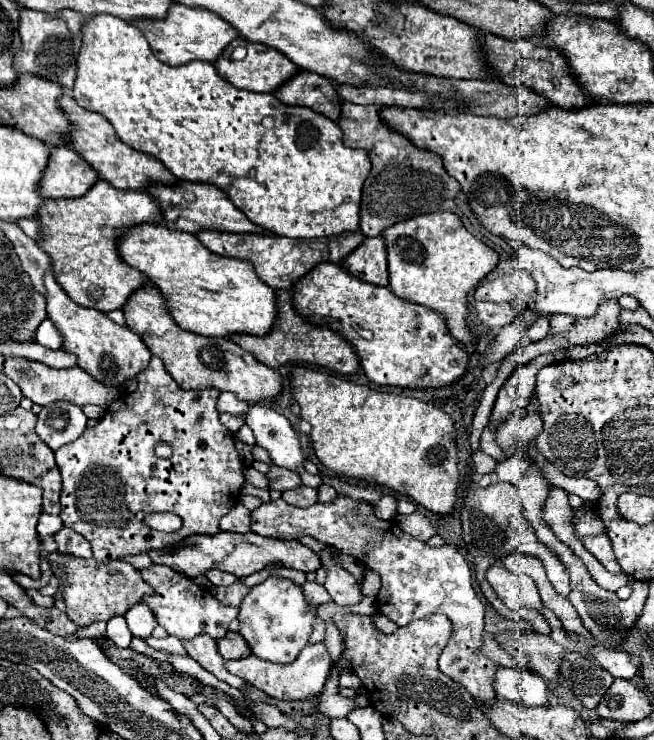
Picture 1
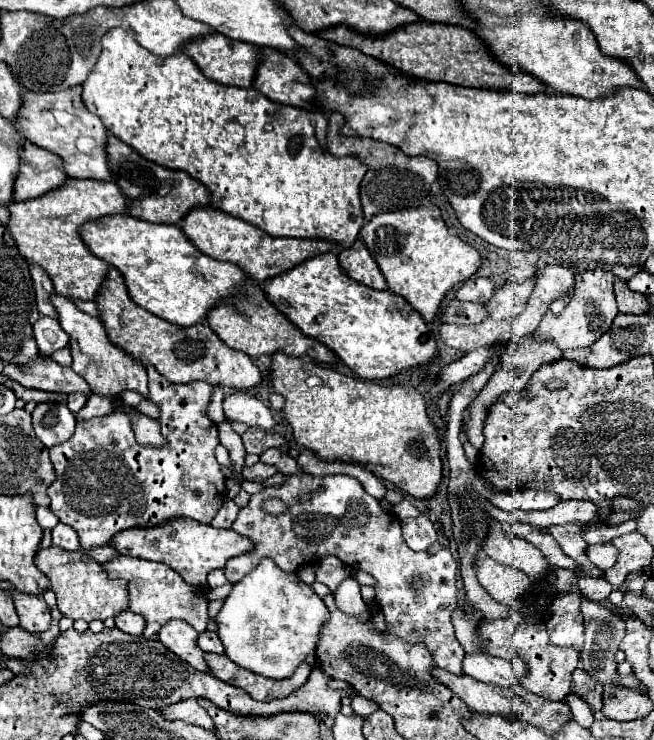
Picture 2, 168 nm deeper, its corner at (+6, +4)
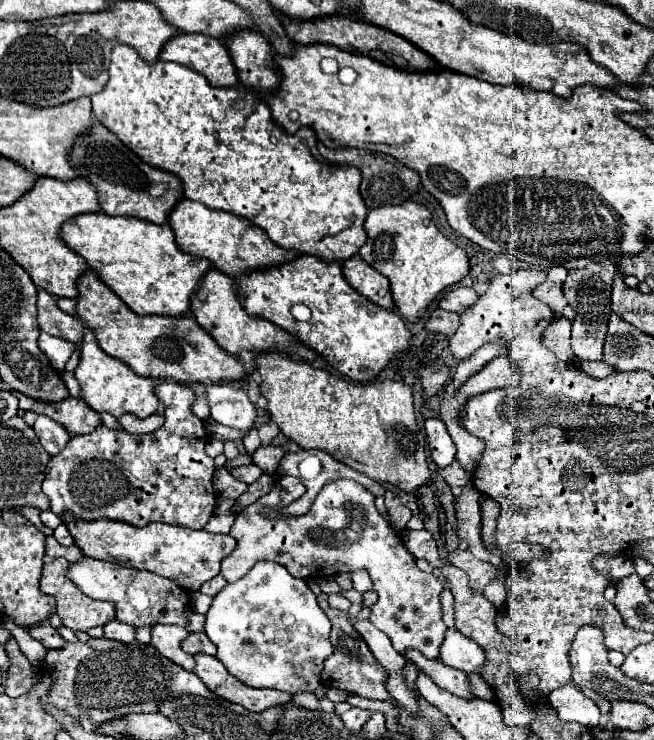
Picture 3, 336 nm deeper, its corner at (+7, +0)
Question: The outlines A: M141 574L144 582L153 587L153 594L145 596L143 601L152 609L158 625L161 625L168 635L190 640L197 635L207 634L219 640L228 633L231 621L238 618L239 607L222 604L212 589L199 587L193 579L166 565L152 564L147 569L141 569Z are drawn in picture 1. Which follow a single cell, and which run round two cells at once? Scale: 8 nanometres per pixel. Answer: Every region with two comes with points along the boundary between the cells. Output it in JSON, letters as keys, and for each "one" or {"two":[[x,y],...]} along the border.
{"A":"one"}

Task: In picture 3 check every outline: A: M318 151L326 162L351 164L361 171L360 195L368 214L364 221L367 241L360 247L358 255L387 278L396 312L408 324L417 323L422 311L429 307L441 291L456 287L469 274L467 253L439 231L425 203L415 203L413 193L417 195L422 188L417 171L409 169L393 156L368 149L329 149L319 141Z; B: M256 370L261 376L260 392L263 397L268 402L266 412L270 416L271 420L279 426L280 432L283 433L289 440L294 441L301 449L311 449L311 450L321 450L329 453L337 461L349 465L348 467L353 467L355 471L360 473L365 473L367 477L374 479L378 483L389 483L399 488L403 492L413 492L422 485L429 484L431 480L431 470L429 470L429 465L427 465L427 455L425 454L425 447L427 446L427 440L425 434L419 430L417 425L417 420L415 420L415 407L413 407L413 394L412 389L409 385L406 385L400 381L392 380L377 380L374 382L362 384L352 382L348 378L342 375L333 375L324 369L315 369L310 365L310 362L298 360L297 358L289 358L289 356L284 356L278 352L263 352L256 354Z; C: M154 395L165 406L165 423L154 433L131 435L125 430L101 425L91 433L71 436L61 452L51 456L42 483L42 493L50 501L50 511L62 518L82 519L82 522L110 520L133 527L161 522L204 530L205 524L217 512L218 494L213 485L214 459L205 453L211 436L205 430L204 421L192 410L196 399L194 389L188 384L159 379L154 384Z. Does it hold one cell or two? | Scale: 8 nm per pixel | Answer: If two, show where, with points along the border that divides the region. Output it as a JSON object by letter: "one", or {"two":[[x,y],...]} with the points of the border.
{"A":{"two":[[413,199],[408,199],[400,204],[383,205],[368,210]]},"B":"one","C":"one"}

